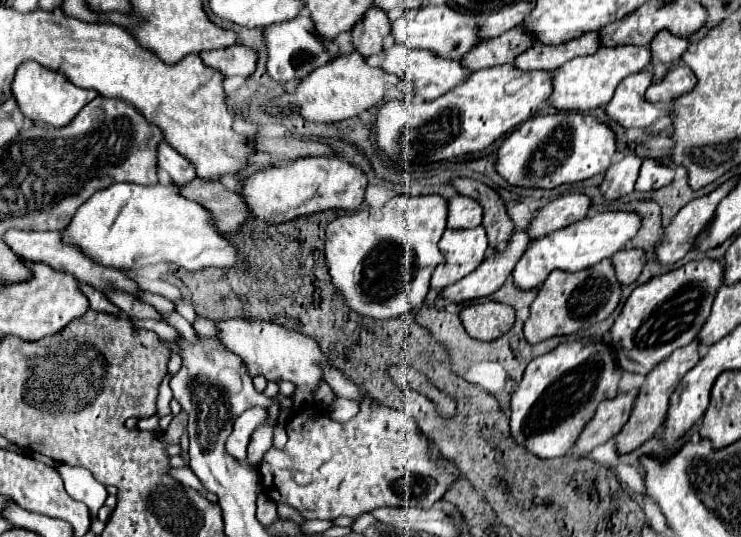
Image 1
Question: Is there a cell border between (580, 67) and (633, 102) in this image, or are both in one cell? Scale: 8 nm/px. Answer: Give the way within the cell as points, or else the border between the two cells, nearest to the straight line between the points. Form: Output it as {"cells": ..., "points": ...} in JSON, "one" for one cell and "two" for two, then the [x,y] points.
{"cells":"two","points":[[604,108],[612,100],[620,81],[623,81],[628,75],[633,75],[643,71],[645,68],[649,68]]}

